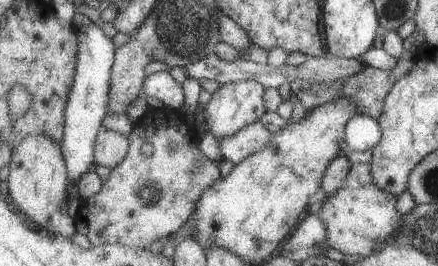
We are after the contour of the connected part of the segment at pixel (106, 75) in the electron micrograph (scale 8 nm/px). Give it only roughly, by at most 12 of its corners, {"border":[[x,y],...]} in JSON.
{"border":[[77,28],[76,82],[60,143],[68,180],[91,171],[117,47]]}

